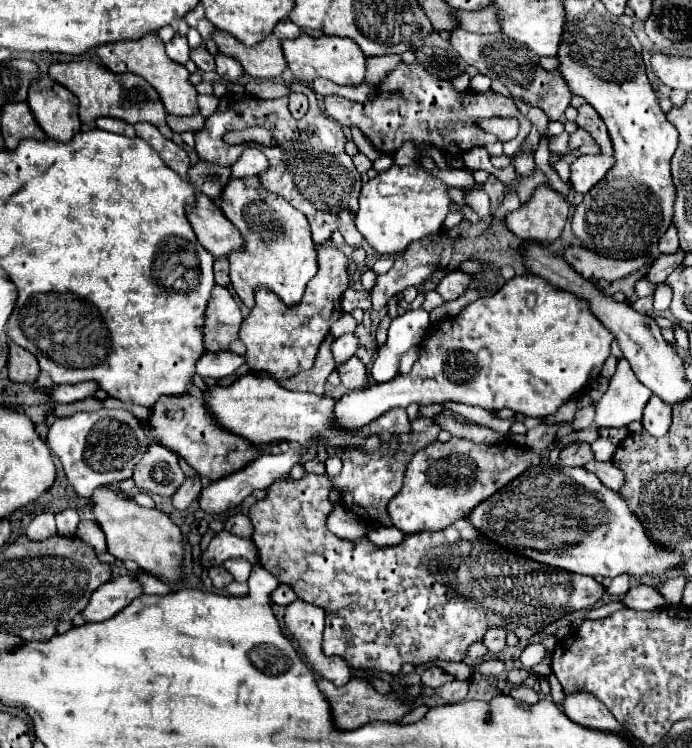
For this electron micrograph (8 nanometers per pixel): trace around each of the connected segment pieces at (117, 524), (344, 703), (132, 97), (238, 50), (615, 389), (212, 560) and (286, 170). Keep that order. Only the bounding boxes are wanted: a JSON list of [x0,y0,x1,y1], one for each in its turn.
[[91,487,183,581],[317,679,409,731],[49,61,173,137],[211,31,287,79],[595,359,651,427],[200,531,259,569],[195,83,363,247]]

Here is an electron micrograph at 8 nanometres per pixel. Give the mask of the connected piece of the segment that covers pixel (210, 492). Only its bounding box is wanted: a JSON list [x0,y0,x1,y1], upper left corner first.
[199,447,307,513]

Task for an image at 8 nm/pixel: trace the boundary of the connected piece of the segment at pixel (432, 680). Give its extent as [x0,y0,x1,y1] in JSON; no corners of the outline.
[421,665,455,689]

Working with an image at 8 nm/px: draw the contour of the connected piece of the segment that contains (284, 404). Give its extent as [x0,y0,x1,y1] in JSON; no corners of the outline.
[203,373,381,451]

